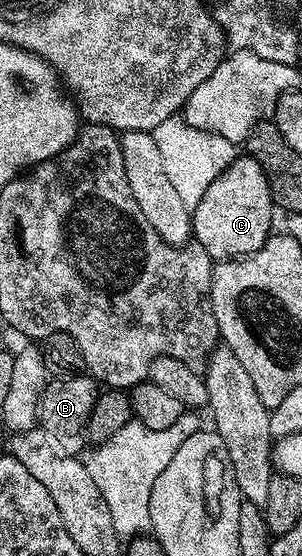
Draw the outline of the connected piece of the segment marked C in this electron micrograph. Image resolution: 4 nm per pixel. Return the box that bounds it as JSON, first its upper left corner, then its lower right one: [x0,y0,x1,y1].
[192,156,276,260]

